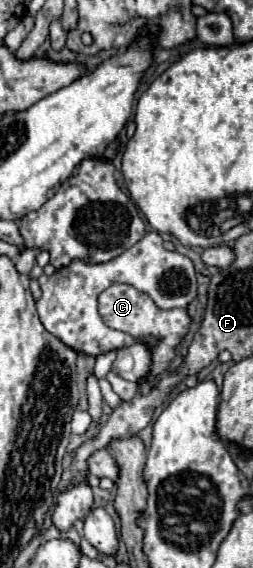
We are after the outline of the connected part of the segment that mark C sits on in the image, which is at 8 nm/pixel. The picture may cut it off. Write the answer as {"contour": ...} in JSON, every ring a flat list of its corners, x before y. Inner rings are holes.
{"contour":[[113,284,99,296,99,316,109,328,127,332,137,340,149,338,149,336,155,338,155,342,149,344,151,368,143,382,153,382,153,380,157,380,157,376,161,376,163,372,169,370,171,360,175,358,175,348,183,342,183,338,187,336,189,326,191,326,191,316,187,312,187,308,163,310,145,292,139,292,137,288,133,288,129,284]]}

